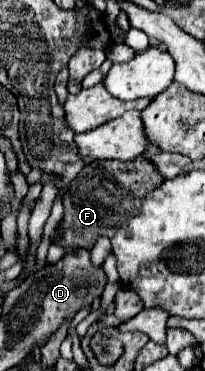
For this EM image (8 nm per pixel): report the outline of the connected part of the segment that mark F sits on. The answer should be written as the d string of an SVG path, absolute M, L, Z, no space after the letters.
M138 157L136 161L130 161L130 163L124 163L124 161L92 161L92 163L88 163L80 171L80 175L68 185L68 189L64 193L64 217L62 217L64 231L56 239L56 243L62 247L78 245L78 247L90 249L98 237L112 239L112 235L116 235L116 229L120 225L124 225L126 219L140 213L140 205L150 195L150 191L156 189L160 183L164 183L164 177L160 175L160 171L156 171L156 167L152 167L152 161L146 157Z

